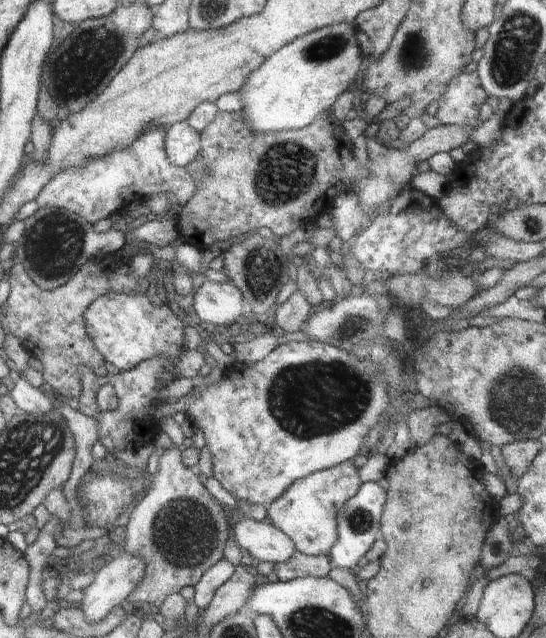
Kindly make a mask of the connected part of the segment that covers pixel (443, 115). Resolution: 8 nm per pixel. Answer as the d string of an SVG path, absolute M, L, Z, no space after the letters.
M476 73L459 74L448 83L446 92L438 100L437 118L444 125L476 129L482 125L478 115L486 98Z

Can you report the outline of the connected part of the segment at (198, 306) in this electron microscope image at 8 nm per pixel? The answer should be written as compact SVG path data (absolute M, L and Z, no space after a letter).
M210 280L198 286L194 294L193 307L200 322L214 324L220 328L238 324L243 320L243 314L249 309L240 289L234 286L234 283Z

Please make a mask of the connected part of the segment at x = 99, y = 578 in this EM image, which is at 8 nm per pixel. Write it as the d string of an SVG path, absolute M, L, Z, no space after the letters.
M115 551L100 568L92 584L85 588L85 595L78 607L83 612L83 617L86 617L87 621L101 621L132 594L135 586L142 580L144 571L145 562L140 557L126 551Z

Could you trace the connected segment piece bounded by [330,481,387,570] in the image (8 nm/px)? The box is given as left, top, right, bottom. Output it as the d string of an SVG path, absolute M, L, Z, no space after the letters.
M366 481L339 510L337 514L338 542L331 547L330 556L332 563L339 566L339 569L349 570L370 550L380 529L379 520L382 519L386 499L386 491L377 482Z

